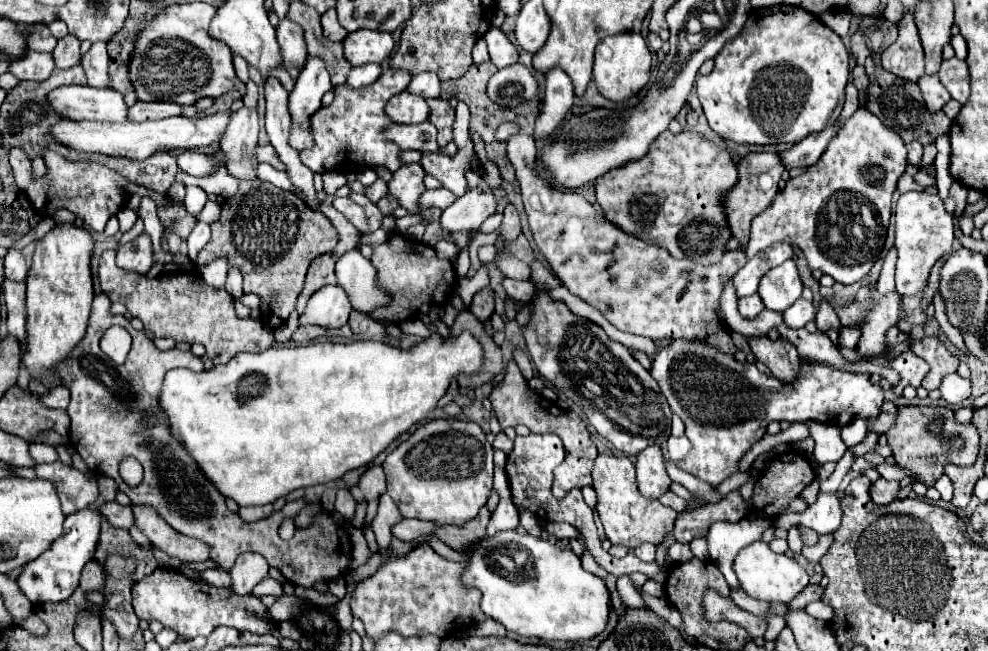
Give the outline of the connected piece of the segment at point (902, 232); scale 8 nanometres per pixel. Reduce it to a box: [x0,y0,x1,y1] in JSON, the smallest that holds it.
[896,194,954,296]

